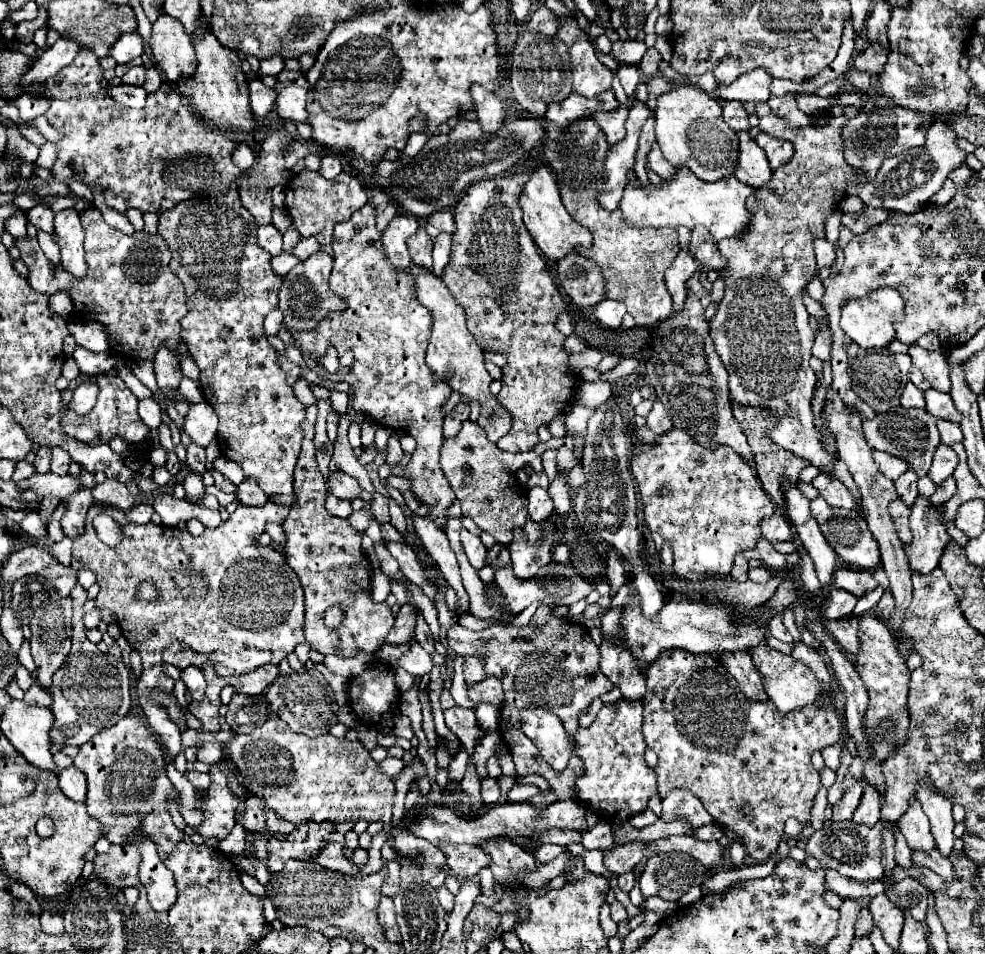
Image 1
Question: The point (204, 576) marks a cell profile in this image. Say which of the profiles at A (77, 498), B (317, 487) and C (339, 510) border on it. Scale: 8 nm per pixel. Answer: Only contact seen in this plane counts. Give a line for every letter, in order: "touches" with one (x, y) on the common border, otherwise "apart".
A: touches (85, 521)
B: touches (302, 590)
C: apart

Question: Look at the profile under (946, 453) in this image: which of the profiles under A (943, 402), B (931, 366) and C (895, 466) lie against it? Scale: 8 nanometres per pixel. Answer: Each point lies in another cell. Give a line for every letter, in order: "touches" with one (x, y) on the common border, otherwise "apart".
A: apart
B: apart
C: apart

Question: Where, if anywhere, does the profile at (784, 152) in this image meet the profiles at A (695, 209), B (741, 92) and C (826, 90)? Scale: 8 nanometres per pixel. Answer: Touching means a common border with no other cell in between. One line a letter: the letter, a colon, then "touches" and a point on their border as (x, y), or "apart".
A: apart
B: apart
C: apart

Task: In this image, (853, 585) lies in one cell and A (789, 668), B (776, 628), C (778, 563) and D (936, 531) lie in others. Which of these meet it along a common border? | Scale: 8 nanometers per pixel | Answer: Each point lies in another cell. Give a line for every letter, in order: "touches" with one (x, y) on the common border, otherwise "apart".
A: apart
B: apart
C: apart
D: apart

